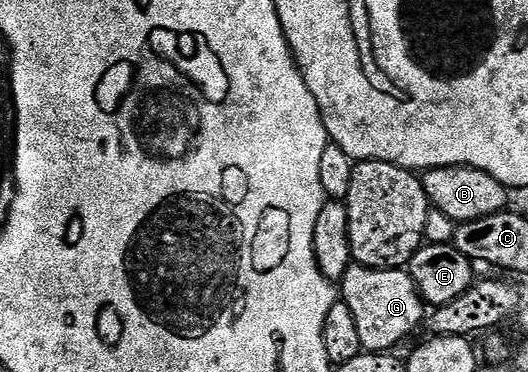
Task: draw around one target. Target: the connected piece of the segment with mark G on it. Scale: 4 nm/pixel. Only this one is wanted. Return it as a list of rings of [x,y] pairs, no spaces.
[[[350,265],[347,273],[342,276],[339,283],[339,294],[351,308],[355,316],[355,324],[359,331],[362,351],[365,352],[389,352],[397,346],[417,325],[424,323],[427,318],[426,303],[421,301],[421,293],[411,280],[408,269],[400,270],[372,270],[366,266]]]

